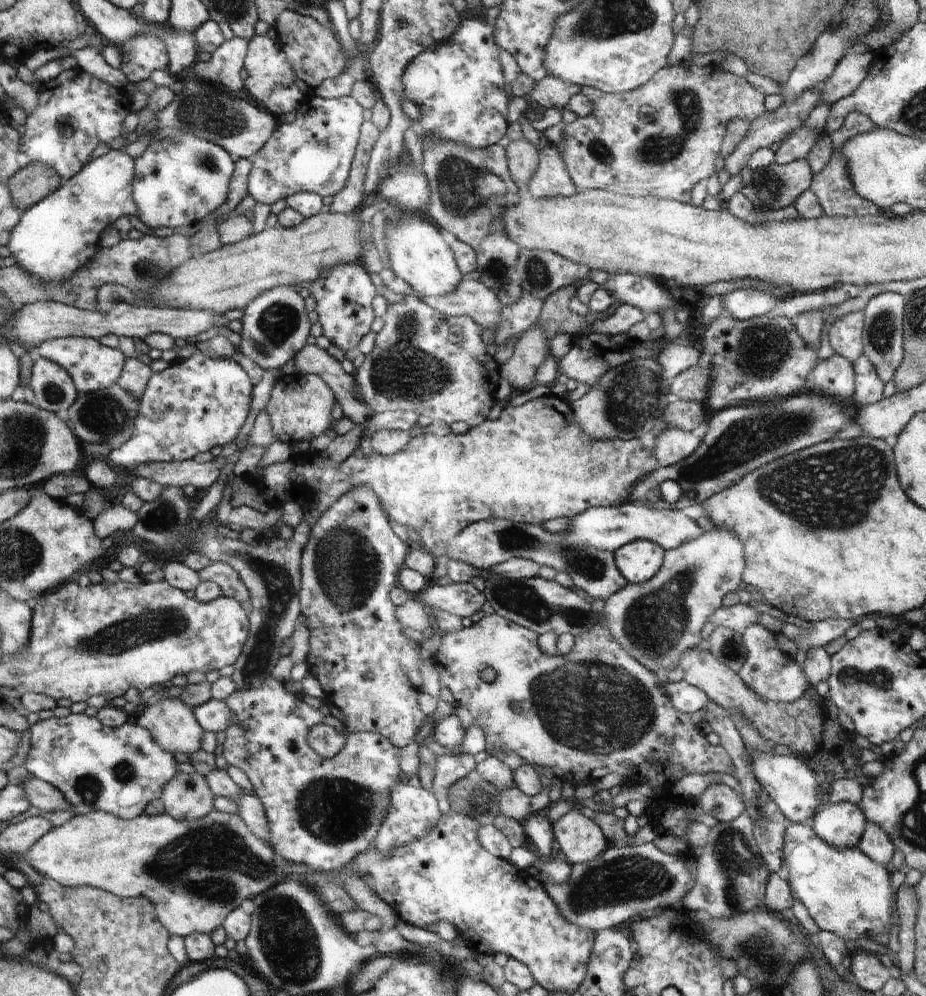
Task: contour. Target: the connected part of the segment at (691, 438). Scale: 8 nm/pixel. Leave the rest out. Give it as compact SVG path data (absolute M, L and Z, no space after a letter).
M664 428L654 438L653 456L657 458L658 467L668 467L688 458L701 442L702 440L691 431Z

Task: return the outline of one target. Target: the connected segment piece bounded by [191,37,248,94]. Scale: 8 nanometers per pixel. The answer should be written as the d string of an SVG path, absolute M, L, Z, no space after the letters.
M235 37L227 40L211 58L209 62L198 62L191 75L216 82L234 94L244 93L244 80L240 78L240 71L244 67L248 41Z

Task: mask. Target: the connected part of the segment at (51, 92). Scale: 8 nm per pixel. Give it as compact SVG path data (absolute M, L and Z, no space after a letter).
M81 66L62 72L41 90L40 106L26 120L26 133L21 141L22 154L28 154L32 163L56 168L56 172L66 180L74 179L91 162L91 156L100 144L111 147L111 150L128 146L128 142L124 140L124 124L132 114L130 97L124 88L114 88L106 84Z

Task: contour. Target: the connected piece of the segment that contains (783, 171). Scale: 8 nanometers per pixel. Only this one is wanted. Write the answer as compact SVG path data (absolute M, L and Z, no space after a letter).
M806 158L786 165L770 164L752 172L752 182L739 191L762 214L794 205L812 186L813 173Z

